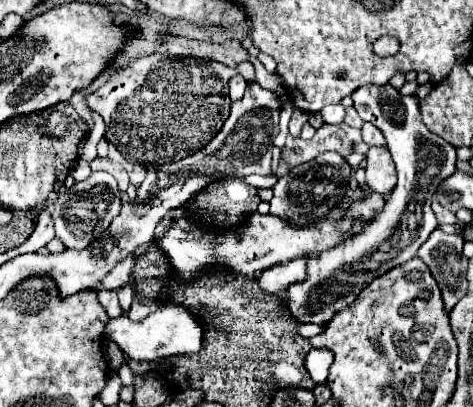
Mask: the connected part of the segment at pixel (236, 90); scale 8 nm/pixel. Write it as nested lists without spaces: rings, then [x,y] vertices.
[[[239,75],[233,77],[229,81],[229,97],[231,97],[231,101],[239,101],[243,97],[243,93],[245,93],[245,87],[247,87],[247,83],[245,83],[243,77],[239,77]]]

